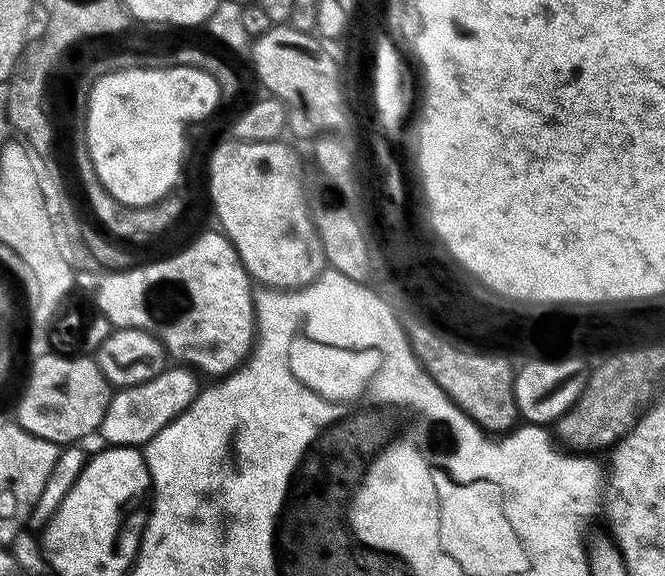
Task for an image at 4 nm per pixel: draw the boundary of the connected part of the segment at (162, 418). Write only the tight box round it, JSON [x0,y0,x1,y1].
[98,366,198,448]

